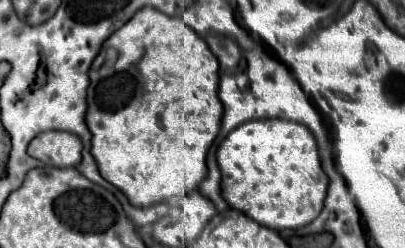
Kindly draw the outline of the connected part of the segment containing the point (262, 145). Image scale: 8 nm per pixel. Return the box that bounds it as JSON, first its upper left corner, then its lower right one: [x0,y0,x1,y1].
[218,119,328,229]

